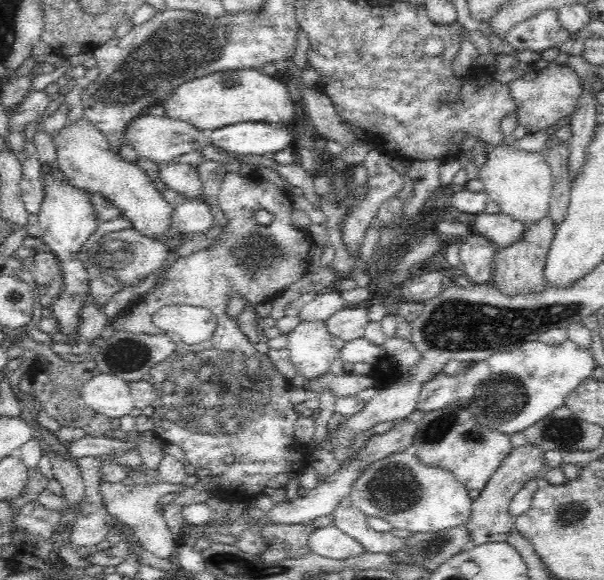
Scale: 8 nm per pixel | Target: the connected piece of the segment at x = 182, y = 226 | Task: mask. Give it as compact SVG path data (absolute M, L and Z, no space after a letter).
M187 200L171 213L171 228L188 235L206 234L215 224L209 205L197 202L197 200Z

